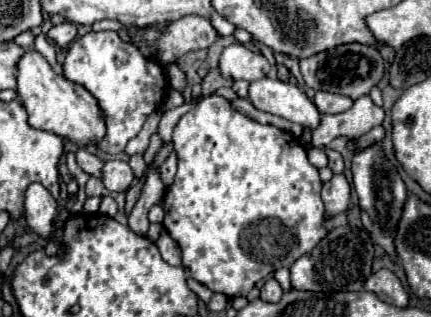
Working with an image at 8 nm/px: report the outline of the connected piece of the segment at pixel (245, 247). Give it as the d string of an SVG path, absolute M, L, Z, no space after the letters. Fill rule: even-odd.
M213 94L201 98L193 110L181 116L173 130L173 148L179 166L173 184L161 200L161 208L165 210L163 226L181 248L181 266L211 292L221 292L227 298L247 296L259 280L279 268L289 268L325 238L321 178L317 168L307 160L307 150L293 134L249 120L233 110L229 100Z

